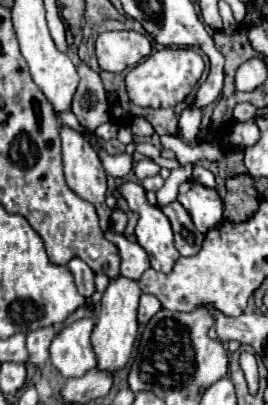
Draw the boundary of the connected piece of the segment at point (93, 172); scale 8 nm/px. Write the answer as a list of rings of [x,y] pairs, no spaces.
[[[62,126],[60,128],[60,136],[62,136],[62,158],[64,158],[64,176],[66,176],[66,184],[68,188],[78,194],[82,200],[88,200],[96,206],[96,212],[100,216],[100,228],[102,230],[110,230],[110,214],[112,210],[104,204],[106,200],[106,172],[102,168],[102,162],[98,158],[98,154],[92,150],[92,146],[84,140],[82,134],[78,134],[76,130]]]

